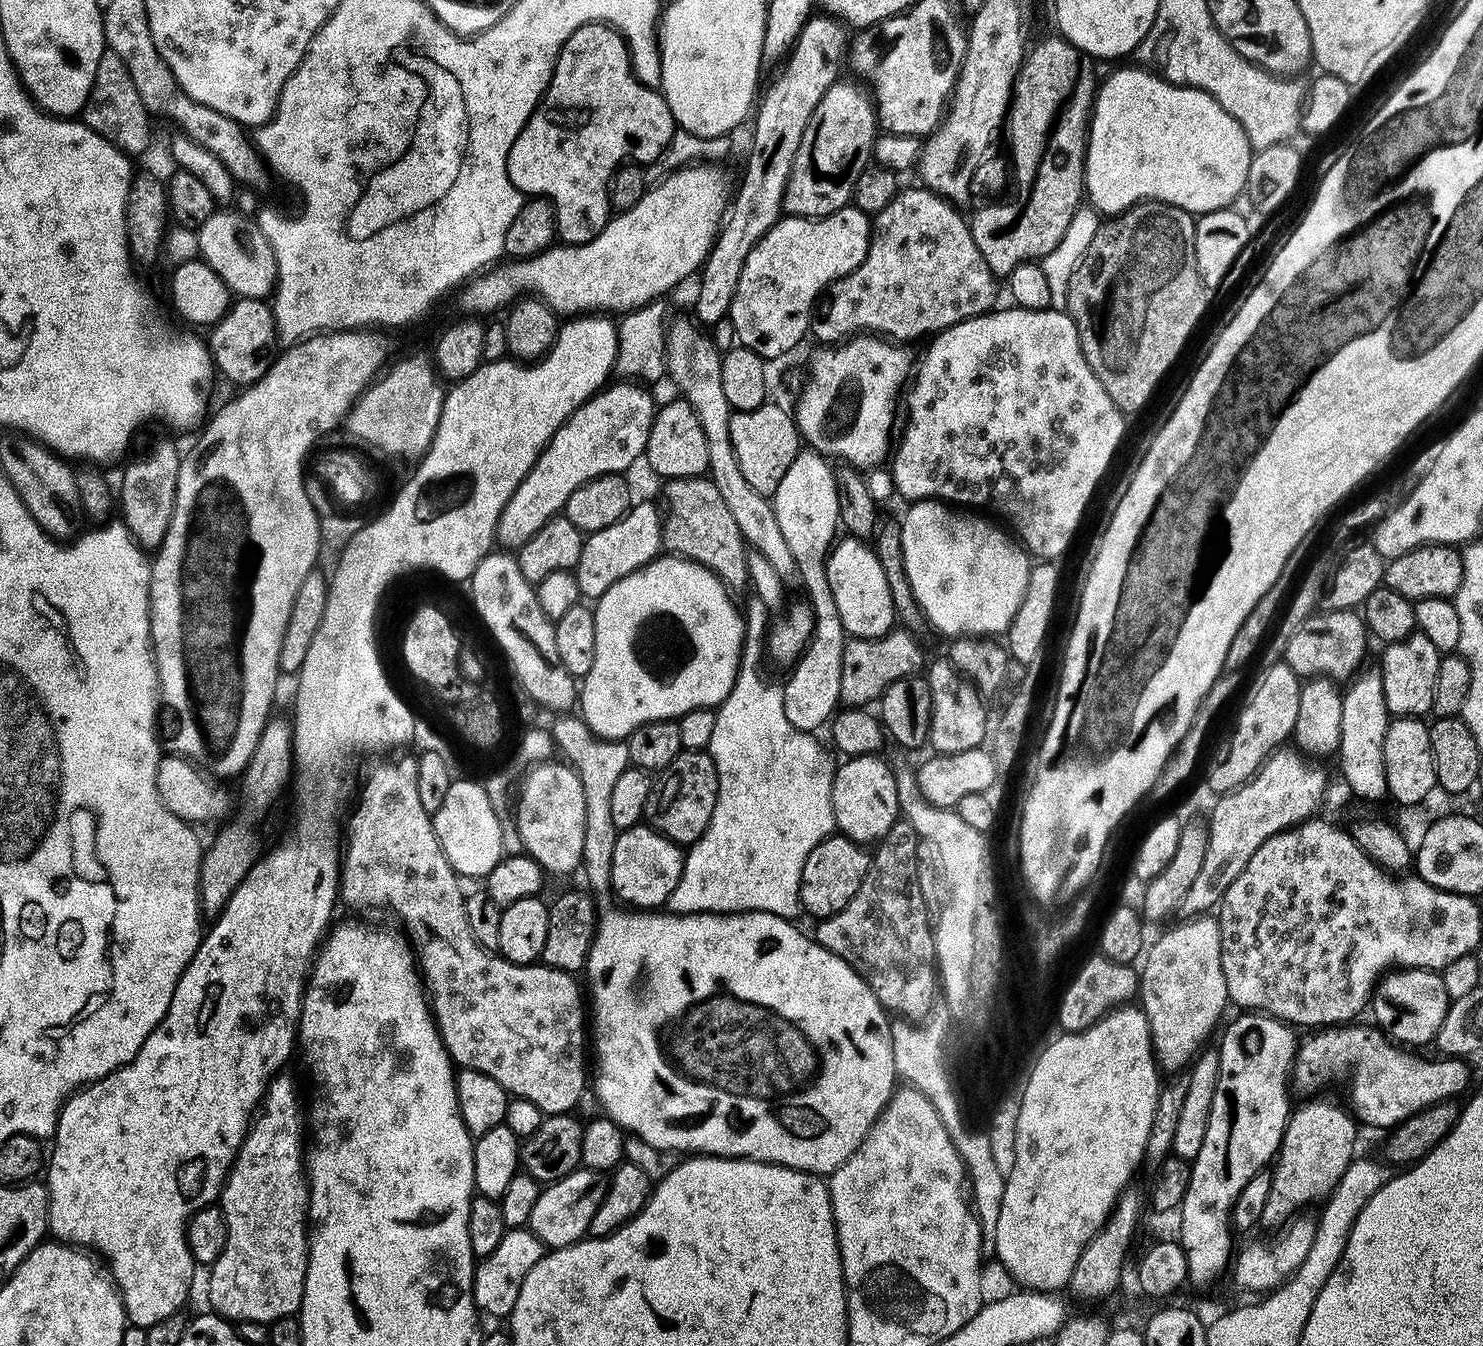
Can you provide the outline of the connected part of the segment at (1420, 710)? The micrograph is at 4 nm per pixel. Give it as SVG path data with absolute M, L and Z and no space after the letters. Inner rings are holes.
M1419 630L1411 632L1402 642L1383 645L1378 667L1382 674L1382 690L1386 706L1393 717L1415 716L1424 718L1432 712L1434 690L1438 678L1438 666L1442 653L1436 649L1427 634Z

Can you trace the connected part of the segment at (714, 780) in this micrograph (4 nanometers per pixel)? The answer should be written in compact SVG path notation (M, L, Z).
M685 750L655 777L650 798L646 798L644 820L648 827L661 832L681 846L691 846L710 826L718 802L718 770L704 750Z

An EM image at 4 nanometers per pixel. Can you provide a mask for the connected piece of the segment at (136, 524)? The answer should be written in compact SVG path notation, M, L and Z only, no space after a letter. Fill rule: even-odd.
M160 440L145 456L132 460L124 468L124 477L120 480L120 492L118 488L118 512L120 510L122 523L130 530L132 539L145 550L155 550L166 538L166 530L170 526L170 518L174 514L174 502L178 490L178 470L182 452L176 449L172 440Z

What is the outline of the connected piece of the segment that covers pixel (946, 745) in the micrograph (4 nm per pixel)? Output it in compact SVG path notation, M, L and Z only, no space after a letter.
M940 658L931 664L932 661L926 668L926 679L932 699L932 717L928 731L931 751L936 754L962 754L962 750L981 747L990 732L988 712L984 709L985 697L981 696L976 687L969 680L965 680L947 659Z

